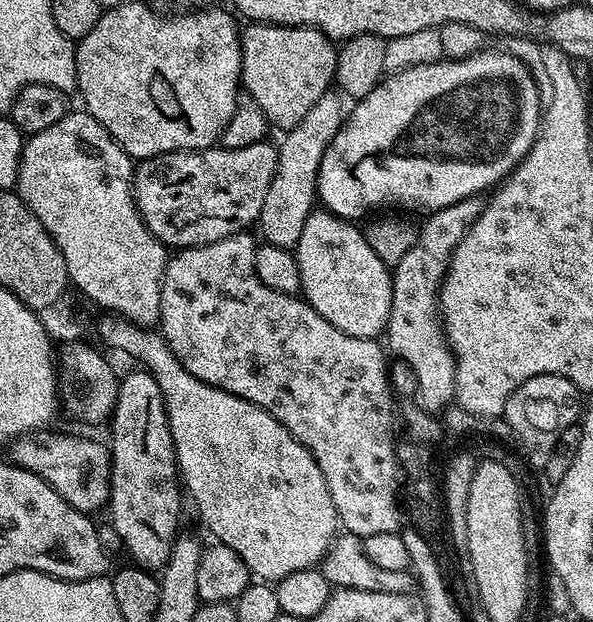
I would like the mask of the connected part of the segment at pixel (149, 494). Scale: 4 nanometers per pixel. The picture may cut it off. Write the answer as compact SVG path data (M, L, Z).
M135 368L135 373L130 373L125 378L124 376L118 383L118 398L114 404L114 412L109 418L108 426L110 425L110 441L108 440L108 448L110 450L110 499L108 502L108 510L110 509L110 517L108 517L109 524L113 525L116 535L120 535L122 540L123 550L128 554L135 566L141 567L147 571L161 570L162 566L166 564L168 555L172 551L172 543L175 537L179 536L180 529L178 529L178 516L182 513L182 497L184 501L184 493L180 488L180 474L178 471L178 460L176 459L176 451L172 443L172 435L168 427L168 419L166 418L166 408L164 407L164 399L160 387L156 383L153 375L146 372L145 369Z

